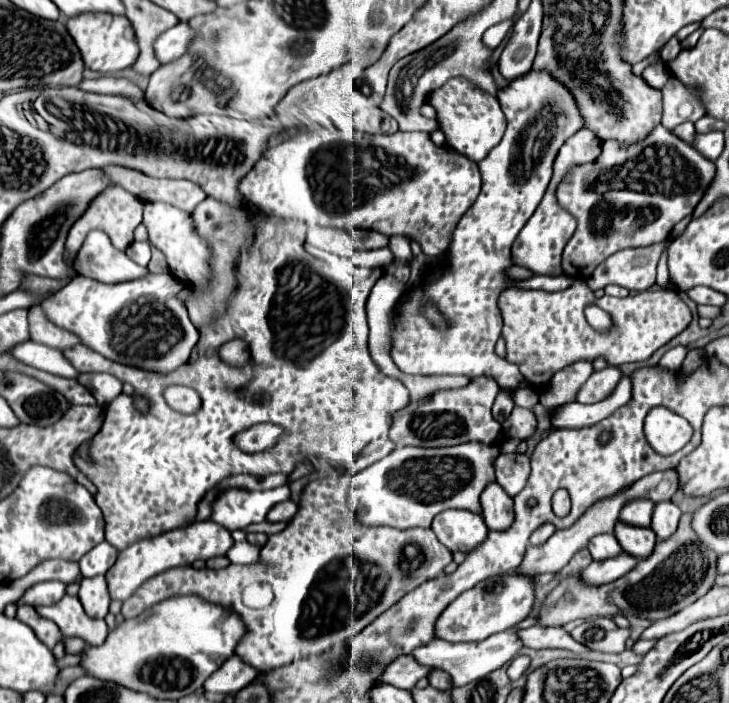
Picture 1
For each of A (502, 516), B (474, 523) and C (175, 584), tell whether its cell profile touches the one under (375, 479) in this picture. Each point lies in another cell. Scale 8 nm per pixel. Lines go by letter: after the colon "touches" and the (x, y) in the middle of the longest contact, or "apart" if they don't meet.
A: touches (481, 493)
B: touches (453, 508)
C: touches (385, 525)

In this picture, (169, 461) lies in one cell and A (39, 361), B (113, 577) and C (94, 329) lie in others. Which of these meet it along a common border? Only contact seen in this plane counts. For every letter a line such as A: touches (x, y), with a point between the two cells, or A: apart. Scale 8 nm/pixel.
A: touches (69, 362)
B: touches (157, 534)
C: touches (130, 365)

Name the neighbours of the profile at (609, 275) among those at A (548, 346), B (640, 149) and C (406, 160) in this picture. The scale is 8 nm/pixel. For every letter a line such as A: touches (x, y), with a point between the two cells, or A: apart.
A: touches (589, 286)
B: touches (620, 250)
C: apart

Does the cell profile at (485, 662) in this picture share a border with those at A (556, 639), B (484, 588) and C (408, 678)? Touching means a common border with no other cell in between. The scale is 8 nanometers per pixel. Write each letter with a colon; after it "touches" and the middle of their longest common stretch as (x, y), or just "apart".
A: touches (519, 638)
B: touches (472, 641)
C: touches (420, 662)

